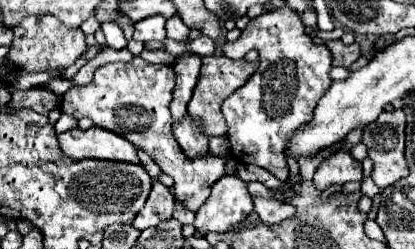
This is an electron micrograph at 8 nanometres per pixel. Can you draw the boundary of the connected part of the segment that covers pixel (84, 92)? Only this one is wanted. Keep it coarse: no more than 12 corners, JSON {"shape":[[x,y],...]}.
{"shape":[[140,57],[96,69],[62,111],[124,135],[194,211],[226,157],[186,157],[174,71]]}

